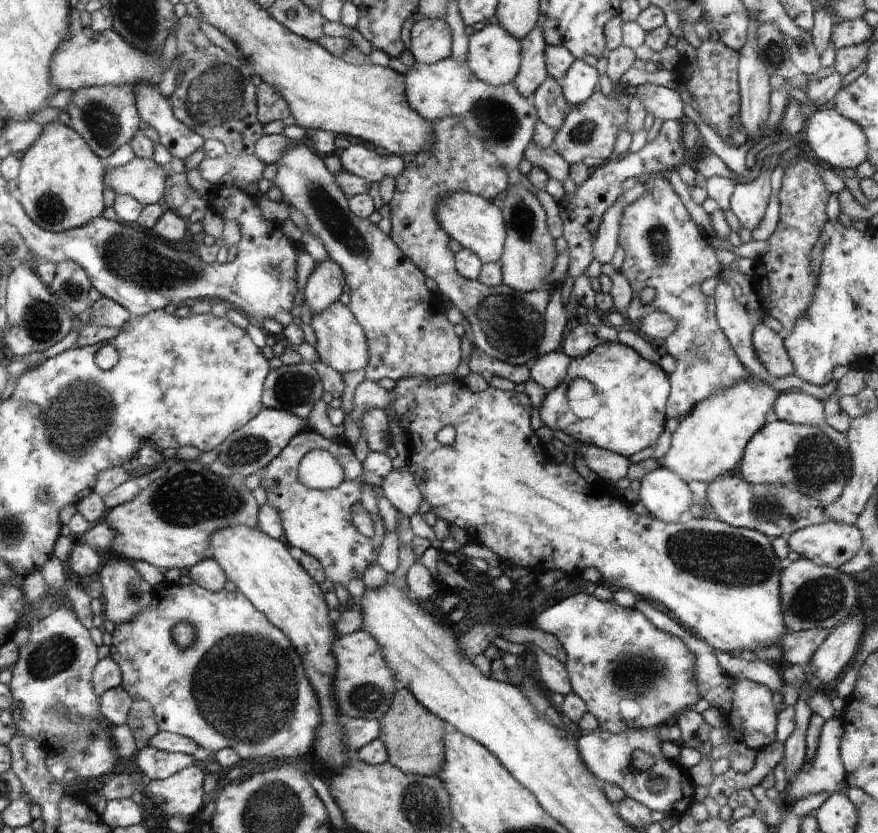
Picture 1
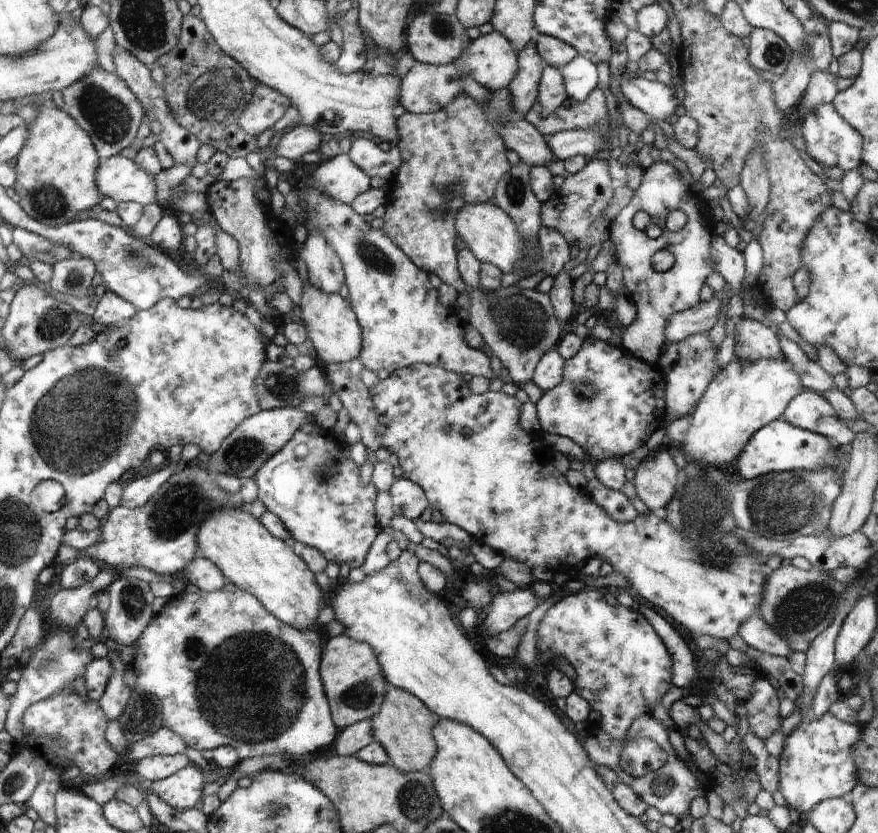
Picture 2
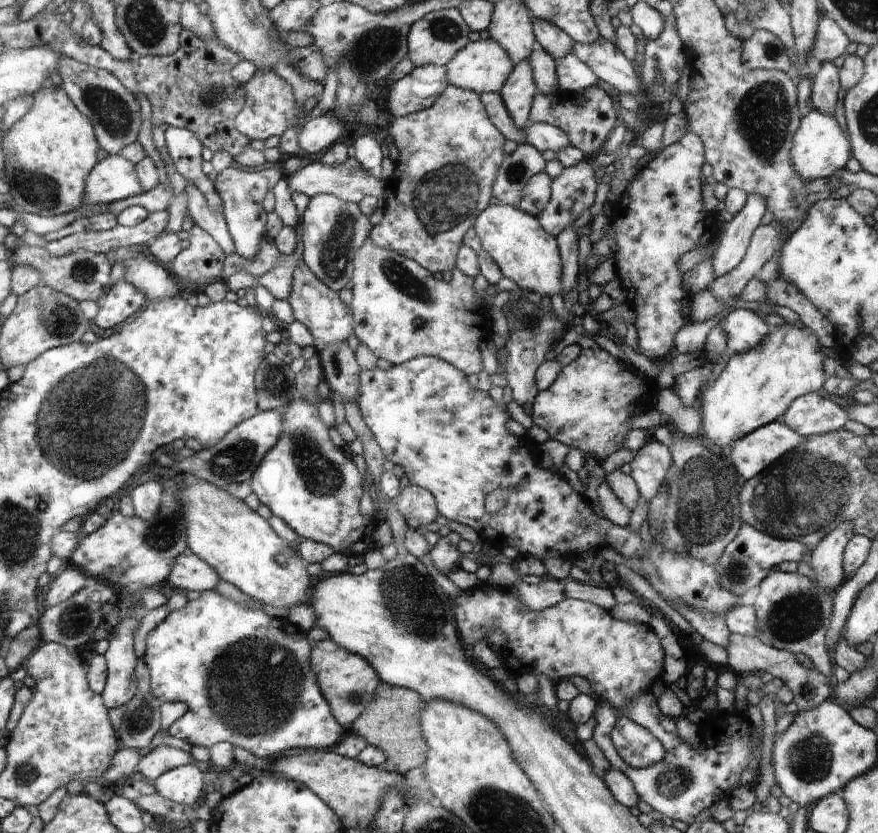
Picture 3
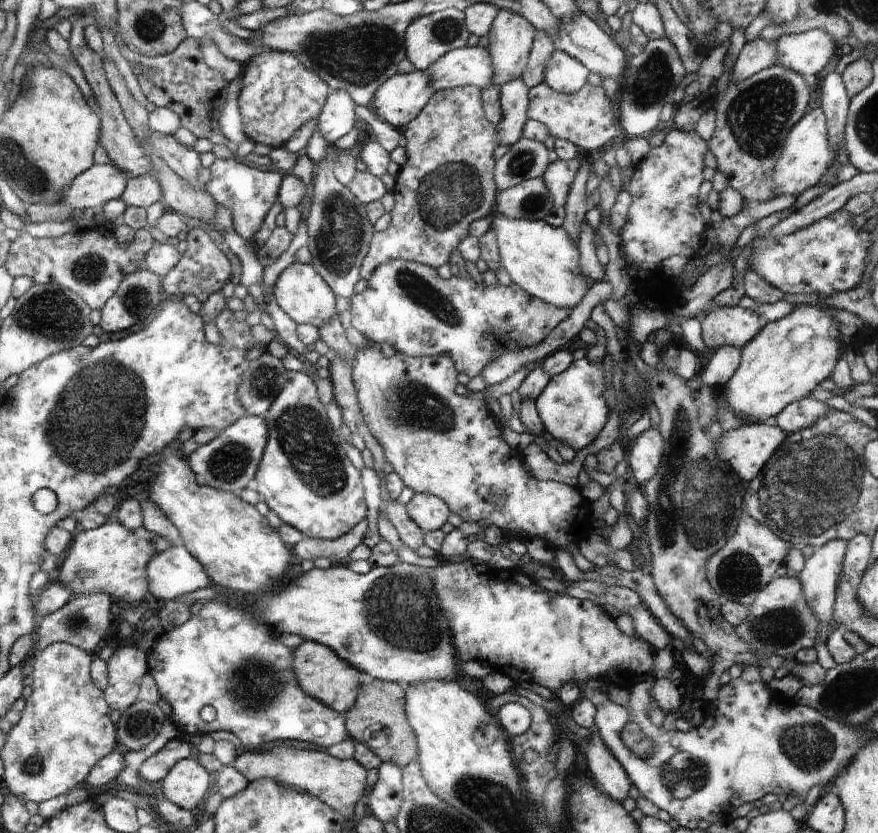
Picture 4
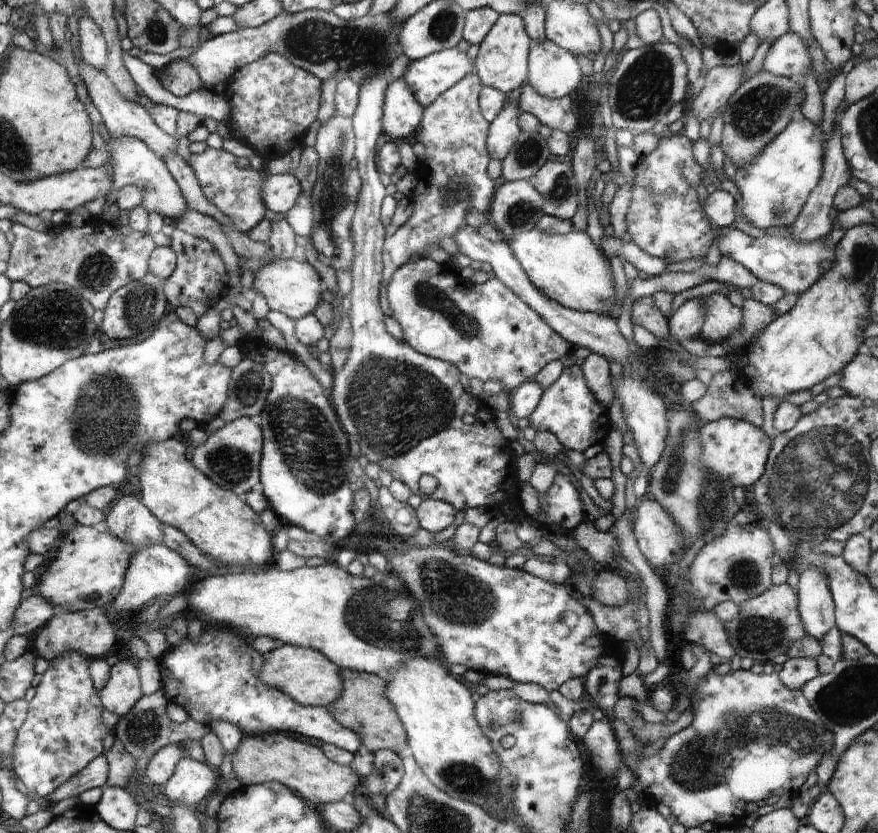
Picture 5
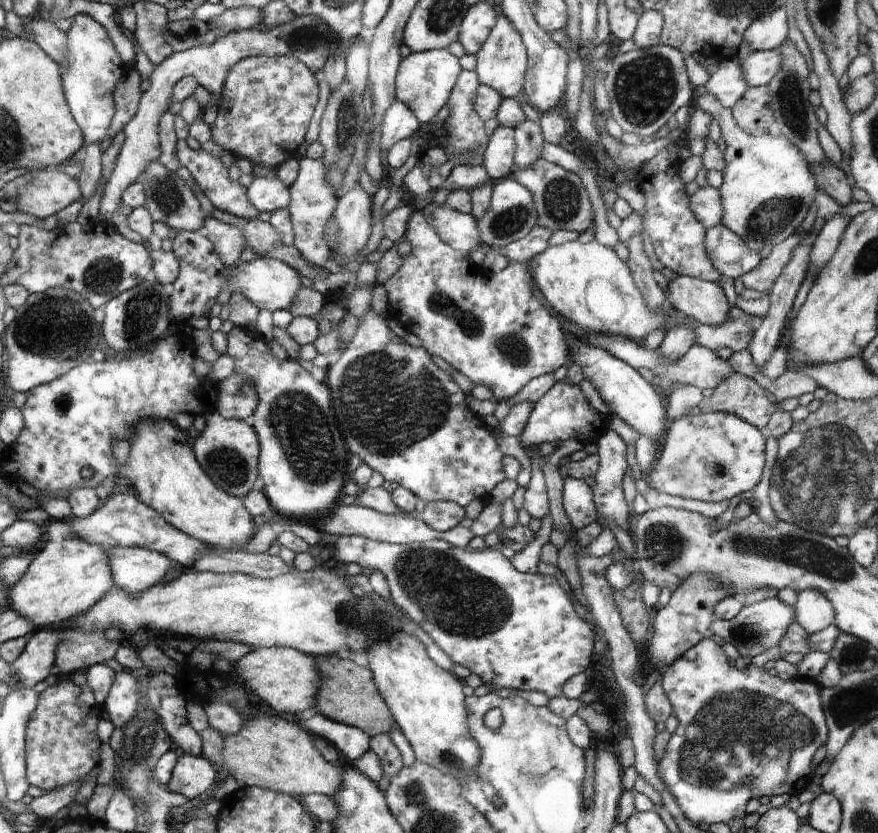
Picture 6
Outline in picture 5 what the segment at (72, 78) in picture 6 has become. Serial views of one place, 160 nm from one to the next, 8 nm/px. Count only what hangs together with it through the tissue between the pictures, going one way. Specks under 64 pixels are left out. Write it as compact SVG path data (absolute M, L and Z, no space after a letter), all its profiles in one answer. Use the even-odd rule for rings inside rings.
M84 13L79 20L79 36L83 61L99 71L104 71L108 60L108 49L103 32Z

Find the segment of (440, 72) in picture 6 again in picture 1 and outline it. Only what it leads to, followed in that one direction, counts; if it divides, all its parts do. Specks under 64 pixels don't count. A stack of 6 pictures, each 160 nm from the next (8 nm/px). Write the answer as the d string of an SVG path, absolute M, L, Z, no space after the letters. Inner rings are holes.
M491 23L468 38L467 64L476 78L491 86L503 86L517 79L521 68L521 41L502 24Z

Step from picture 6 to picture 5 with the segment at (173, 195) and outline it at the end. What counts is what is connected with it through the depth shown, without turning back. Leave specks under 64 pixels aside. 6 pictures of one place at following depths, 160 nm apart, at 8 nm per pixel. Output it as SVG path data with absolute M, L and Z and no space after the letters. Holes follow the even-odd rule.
M111 136L110 142L110 145L106 145L106 148L108 148L111 154L111 162L113 162L113 187L111 192L106 195L106 204L104 204L102 211L107 212L108 206L116 203L117 193L123 186L136 185L144 189L144 198L141 205L147 211L158 213L167 222L171 223L184 217L189 210L188 200L185 198L177 179L173 177L172 172L165 165L162 158L158 157L142 141L138 141L134 137L116 139Z

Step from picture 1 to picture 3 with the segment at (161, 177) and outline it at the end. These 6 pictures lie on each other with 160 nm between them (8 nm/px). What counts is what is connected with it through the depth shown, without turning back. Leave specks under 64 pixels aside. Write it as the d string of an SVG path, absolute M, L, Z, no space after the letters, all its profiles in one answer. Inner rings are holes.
M119 154L107 155L89 175L85 204L113 204L142 194L141 180L132 162Z

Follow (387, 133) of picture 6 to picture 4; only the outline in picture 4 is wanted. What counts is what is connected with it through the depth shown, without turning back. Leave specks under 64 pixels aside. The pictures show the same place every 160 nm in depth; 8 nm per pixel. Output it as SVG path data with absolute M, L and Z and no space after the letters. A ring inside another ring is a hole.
M431 72L394 74L374 98L375 114L396 130L421 114L434 94Z

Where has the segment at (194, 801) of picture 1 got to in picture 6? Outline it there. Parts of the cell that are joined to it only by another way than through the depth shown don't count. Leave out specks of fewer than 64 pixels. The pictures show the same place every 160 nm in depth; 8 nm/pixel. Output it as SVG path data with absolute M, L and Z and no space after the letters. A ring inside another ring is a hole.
M179 752L168 788L189 800L206 792L216 780L216 770L207 758Z

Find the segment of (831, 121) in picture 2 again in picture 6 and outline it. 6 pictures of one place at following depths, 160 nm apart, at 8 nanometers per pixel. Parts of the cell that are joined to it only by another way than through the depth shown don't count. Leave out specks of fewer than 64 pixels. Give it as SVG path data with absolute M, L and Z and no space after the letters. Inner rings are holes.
M705 84L698 87L698 94L694 107L702 109L718 120L721 136L727 144L723 152L725 165L722 172L723 183L720 188L722 203L720 224L729 227L734 234L739 235L757 251L761 251L766 244L770 246L780 244L785 238L797 232L818 190L808 159L793 142L775 130L752 135L743 131L738 122L734 120L732 110L722 106L719 100L705 89Z

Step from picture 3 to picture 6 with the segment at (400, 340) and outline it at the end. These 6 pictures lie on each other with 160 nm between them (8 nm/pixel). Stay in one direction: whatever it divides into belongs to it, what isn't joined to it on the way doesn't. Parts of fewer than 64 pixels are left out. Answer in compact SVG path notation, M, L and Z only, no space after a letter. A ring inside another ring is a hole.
M415 209L409 218L407 229L405 232L405 239L413 246L413 251L404 256L401 267L397 270L394 276L390 277L383 285L387 292L388 297L388 319L394 319L406 326L409 333L415 334L422 340L422 347L424 347L429 354L435 354L444 358L446 362L450 363L450 366L458 372L462 372L468 376L475 385L484 385L486 388L493 390L494 400L507 401L512 400L516 394L529 384L533 378L541 377L546 373L553 373L558 370L560 366L568 365L571 361L571 354L569 350L569 344L566 342L564 332L562 332L561 322L558 317L555 317L537 297L535 293L535 281L530 273L531 258L535 257L538 253L544 252L549 246L549 238L552 236L551 230L542 228L538 224L532 227L532 230L524 236L524 238L515 240L509 243L509 245L503 249L505 255L509 258L508 264L504 270L494 273L482 269L478 264L472 260L472 256L466 251L459 251L451 246L448 246L445 242L442 242L441 238L438 238L437 231L435 231L430 224L424 219L424 213L422 210Z

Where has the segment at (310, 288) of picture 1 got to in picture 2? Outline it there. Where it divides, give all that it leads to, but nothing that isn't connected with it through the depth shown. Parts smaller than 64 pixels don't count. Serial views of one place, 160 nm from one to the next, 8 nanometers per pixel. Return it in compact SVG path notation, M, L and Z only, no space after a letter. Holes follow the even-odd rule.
M310 230L303 244L300 257L306 262L308 280L314 288L326 294L338 294L345 284L345 274L340 258L334 254L332 246L326 244L326 238L320 230Z

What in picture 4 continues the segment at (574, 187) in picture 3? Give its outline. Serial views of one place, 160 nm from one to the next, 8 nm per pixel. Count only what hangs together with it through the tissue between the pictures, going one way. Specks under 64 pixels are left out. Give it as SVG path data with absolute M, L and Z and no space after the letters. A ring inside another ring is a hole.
M576 159L556 160L549 164L544 172L544 183L552 194L552 209L543 219L552 227L562 227L565 218L565 207L569 196L572 182L574 182L582 164Z

